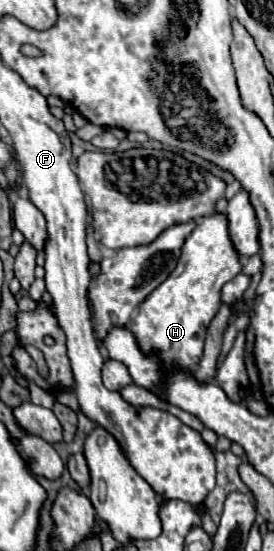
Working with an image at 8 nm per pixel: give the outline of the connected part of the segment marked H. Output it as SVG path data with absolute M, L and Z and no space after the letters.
M211 214L199 220L197 228L183 244L181 258L169 278L157 286L139 306L129 330L143 354L159 354L163 370L193 372L203 354L203 342L211 318L221 306L221 288L243 268L227 230L225 214Z

